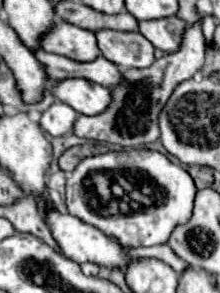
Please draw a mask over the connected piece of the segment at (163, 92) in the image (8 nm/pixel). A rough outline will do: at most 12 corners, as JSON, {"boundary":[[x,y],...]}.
{"boundary":[[200,21],[144,69],[124,69],[102,115],[80,115],[78,137],[140,149],[178,83],[204,65]]}

